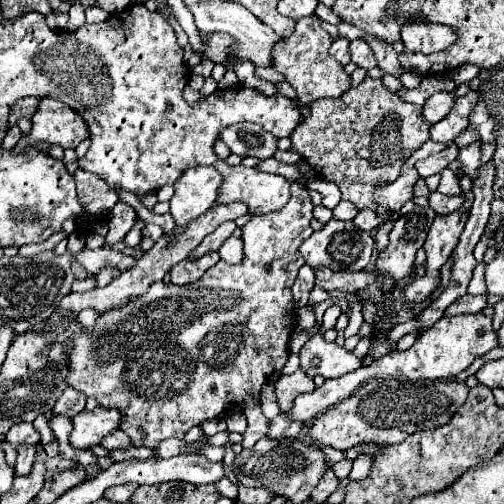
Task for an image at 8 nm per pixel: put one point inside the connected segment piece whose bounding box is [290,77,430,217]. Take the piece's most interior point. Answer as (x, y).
(359, 141)

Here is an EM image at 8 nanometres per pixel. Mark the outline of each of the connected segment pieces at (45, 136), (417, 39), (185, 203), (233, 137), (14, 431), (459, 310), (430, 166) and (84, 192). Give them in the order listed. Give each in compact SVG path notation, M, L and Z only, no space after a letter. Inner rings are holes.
M40 99L38 111L32 117L32 131L28 137L22 137L14 151L22 153L34 143L56 143L64 149L78 147L82 139L86 139L88 127L82 115L58 99Z
M414 21L406 29L402 29L402 39L406 53L430 55L436 51L450 49L456 43L458 35L448 25L430 25Z
M194 167L184 171L174 183L174 197L170 199L170 213L176 225L186 227L192 219L206 213L218 193L222 175L214 167Z
M236 123L226 127L220 133L220 139L228 145L228 149L240 157L256 157L256 159L268 159L276 151L278 139L260 129L254 123Z
M18 423L18 425L14 425L14 427L8 431L6 441L12 443L12 445L18 445L18 443L36 445L36 443L40 441L40 433L34 429L32 423Z
M464 295L460 299L456 299L446 311L446 317L452 315L462 315L462 313L478 313L486 307L486 295Z
M452 143L452 145L448 145L444 151L440 151L440 153L436 153L436 155L430 155L428 159L422 159L418 165L416 165L416 169L418 169L418 173L426 179L426 177L430 177L430 175L436 175L436 173L440 173L450 161L454 161L456 157L458 157L458 151L460 151L460 147L456 145L456 143Z
M78 169L74 173L74 179L78 187L78 197L86 205L86 211L90 215L106 217L118 203L118 193L108 189L108 185L100 177L94 177L92 173Z

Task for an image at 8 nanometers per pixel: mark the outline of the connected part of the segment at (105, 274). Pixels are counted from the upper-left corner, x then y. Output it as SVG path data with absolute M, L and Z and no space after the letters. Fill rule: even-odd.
M110 267L100 269L100 273L96 273L96 275L94 275L96 287L104 287L104 285L108 285L108 283L110 283L110 281L114 281L118 275L120 275L120 273L118 273L118 269L110 269Z

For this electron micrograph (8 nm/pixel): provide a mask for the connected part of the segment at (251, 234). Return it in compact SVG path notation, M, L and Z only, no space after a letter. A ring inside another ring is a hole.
M292 183L290 189L292 197L280 211L252 217L244 225L244 263L236 269L218 261L204 273L204 279L196 283L154 283L134 305L102 313L94 331L86 331L78 323L58 335L60 343L72 335L76 341L70 351L72 373L66 383L86 397L94 397L100 407L120 409L124 413L120 429L130 435L134 447L144 445L154 449L164 439L182 439L190 427L202 421L226 417L227 413L235 411L243 413L247 419L248 428L241 442L244 449L252 448L268 433L268 419L260 407L260 393L268 377L282 371L288 359L288 341L296 311L292 285L298 277L298 269L306 263L298 249L304 239L312 235L310 221L314 205L310 195L300 183Z

